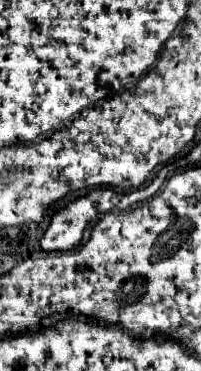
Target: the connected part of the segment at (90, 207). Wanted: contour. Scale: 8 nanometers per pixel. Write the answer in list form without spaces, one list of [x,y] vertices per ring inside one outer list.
[[[97,189],[85,197],[71,201],[53,215],[49,229],[41,239],[45,251],[69,251],[79,245],[89,221],[119,205],[119,193],[111,189]]]

